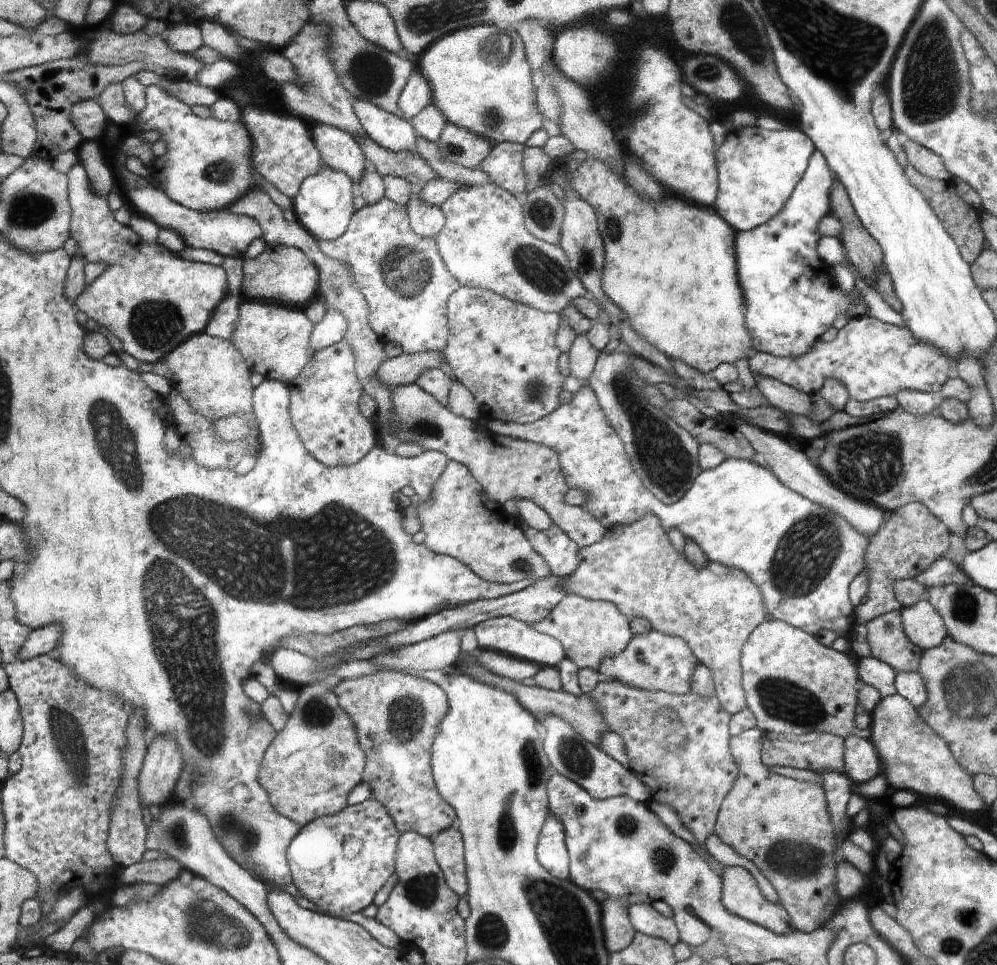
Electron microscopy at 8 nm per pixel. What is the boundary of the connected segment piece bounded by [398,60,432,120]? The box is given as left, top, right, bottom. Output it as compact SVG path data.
M415 60L415 67L398 98L398 108L404 112L404 117L412 120L432 101L432 88L428 78L422 74L419 64Z

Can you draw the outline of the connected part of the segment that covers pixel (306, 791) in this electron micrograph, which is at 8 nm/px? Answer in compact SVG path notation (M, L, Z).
M315 682L299 689L296 706L289 714L286 726L282 726L280 732L275 732L275 739L264 752L259 781L267 789L275 811L288 817L288 820L295 820L303 829L306 824L314 823L316 819L342 812L348 806L348 794L363 780L365 770L366 753L359 743L355 721L344 712L339 704L339 697L332 689L324 686L322 682Z

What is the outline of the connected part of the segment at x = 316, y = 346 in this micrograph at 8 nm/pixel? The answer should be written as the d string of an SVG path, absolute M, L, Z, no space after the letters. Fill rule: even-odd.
M328 307L324 318L315 324L314 335L311 337L311 348L314 352L326 350L343 340L347 330L347 322L338 308Z

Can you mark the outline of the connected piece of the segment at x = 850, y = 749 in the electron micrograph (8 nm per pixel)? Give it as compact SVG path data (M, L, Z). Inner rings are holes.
M848 736L844 742L844 764L844 773L852 782L867 782L881 774L880 756L870 739Z

